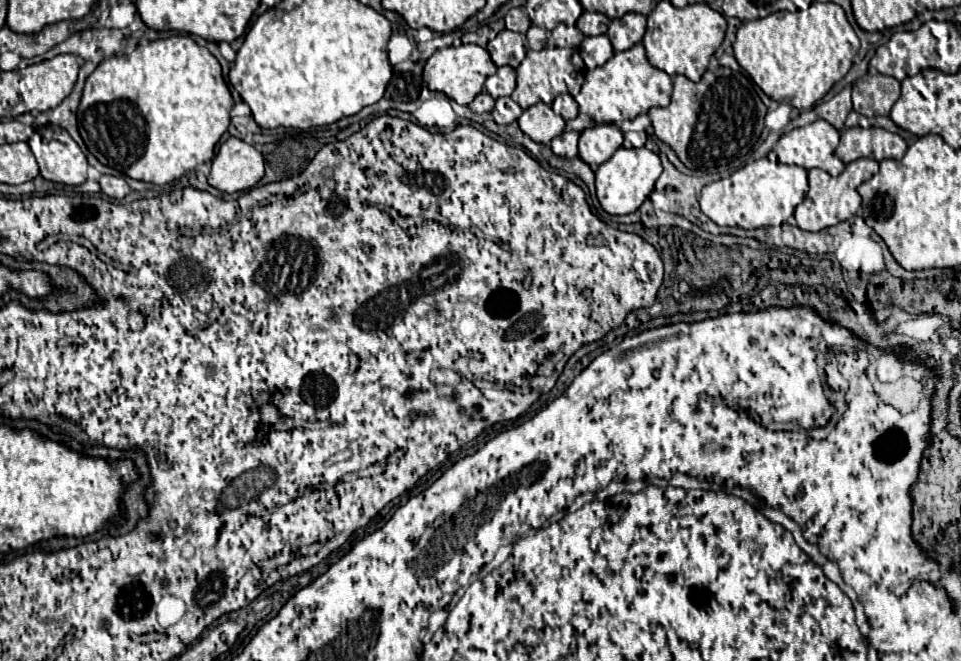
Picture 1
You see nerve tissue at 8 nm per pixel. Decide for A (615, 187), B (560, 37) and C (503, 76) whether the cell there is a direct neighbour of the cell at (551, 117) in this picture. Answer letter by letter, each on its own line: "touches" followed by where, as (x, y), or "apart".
A: apart
B: apart
C: apart

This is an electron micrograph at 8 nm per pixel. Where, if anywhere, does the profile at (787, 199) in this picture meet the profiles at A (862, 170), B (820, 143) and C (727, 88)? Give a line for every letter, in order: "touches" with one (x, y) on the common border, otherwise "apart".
A: touches (805, 196)
B: touches (792, 164)
C: touches (736, 170)

